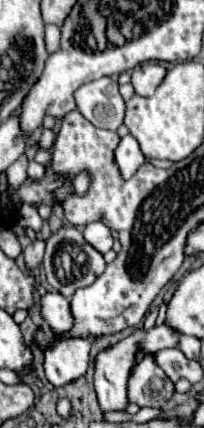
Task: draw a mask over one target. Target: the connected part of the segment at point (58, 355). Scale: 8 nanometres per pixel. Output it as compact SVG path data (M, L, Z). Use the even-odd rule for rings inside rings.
M38 328L34 334L40 342L40 346L44 348L44 370L46 370L46 378L54 384L54 386L64 386L80 376L86 374L88 368L88 354L90 354L90 340L88 338L68 338L68 340L58 340L54 346L50 346L52 342L52 334Z

